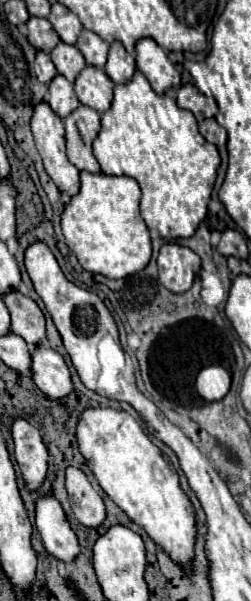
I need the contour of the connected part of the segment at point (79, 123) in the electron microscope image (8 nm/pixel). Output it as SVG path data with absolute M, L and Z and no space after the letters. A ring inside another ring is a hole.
M78 106L64 118L64 128L68 160L78 170L88 170L92 174L100 172L98 160L92 154L92 142L100 132L100 114L90 106Z

